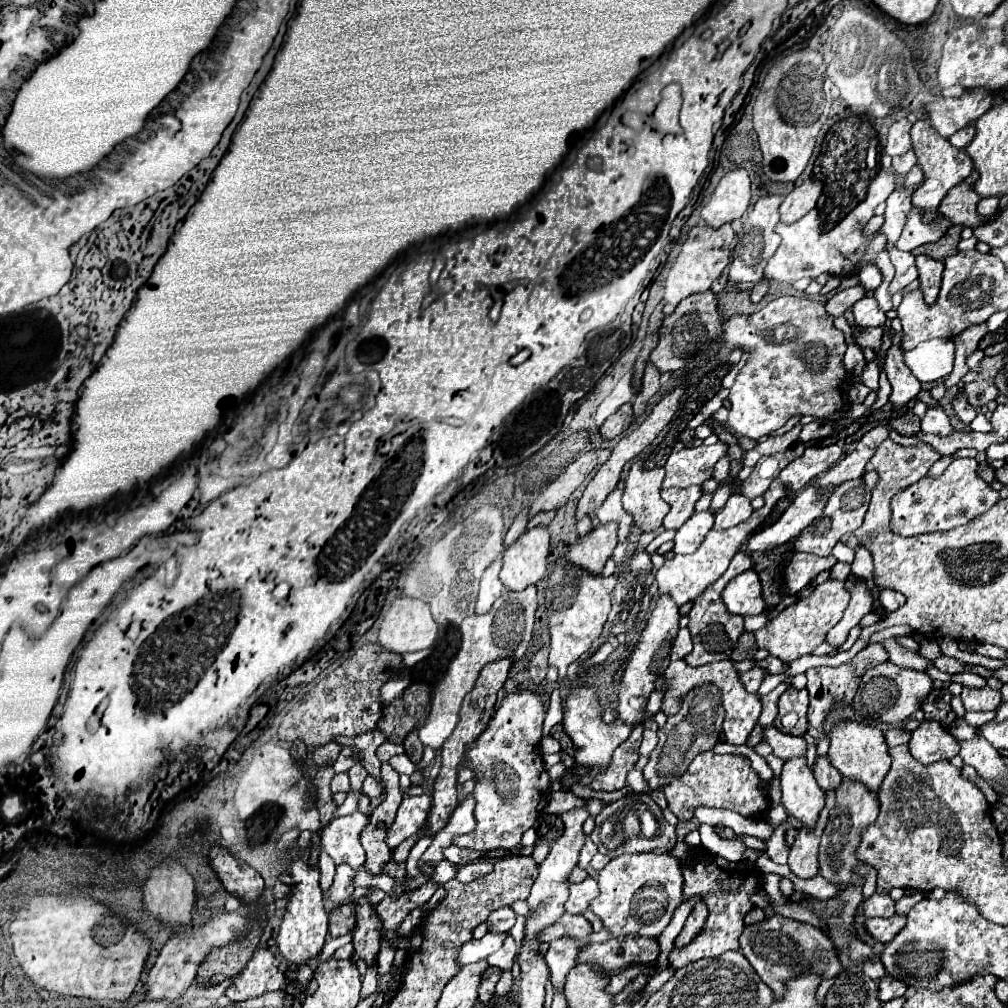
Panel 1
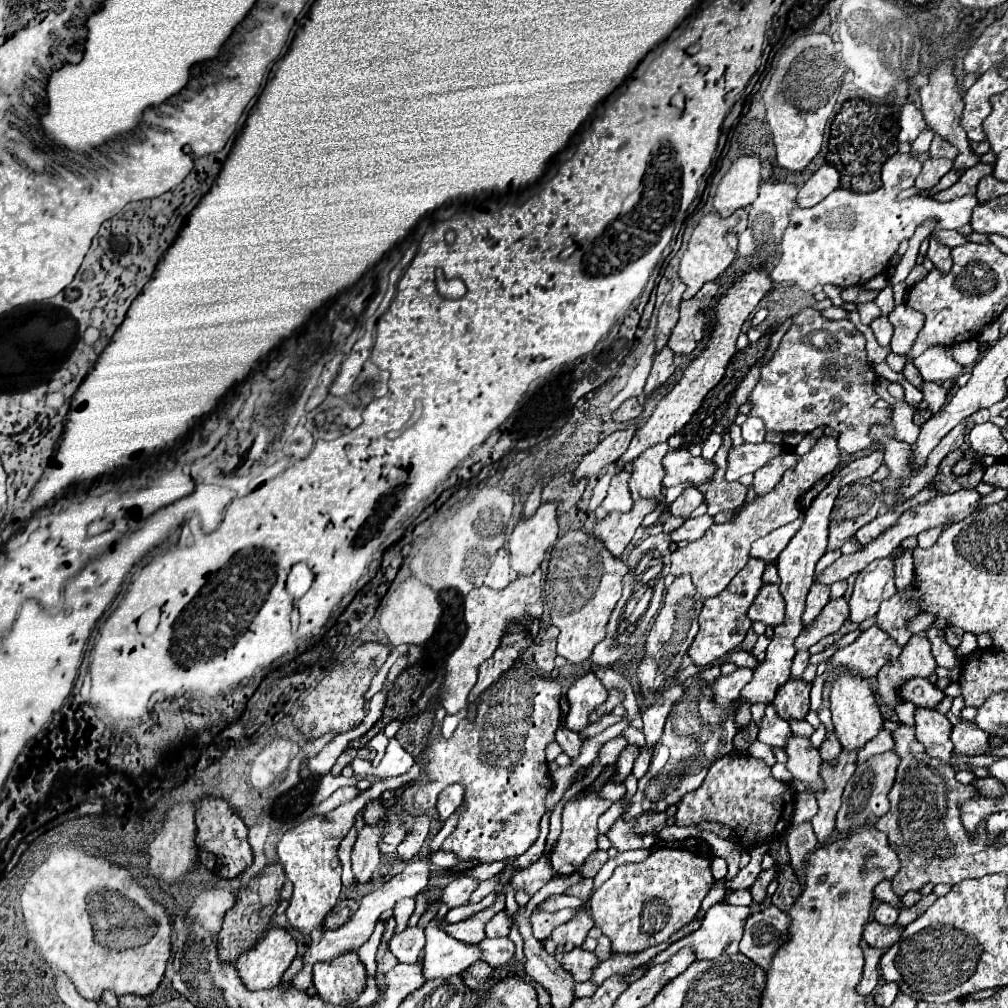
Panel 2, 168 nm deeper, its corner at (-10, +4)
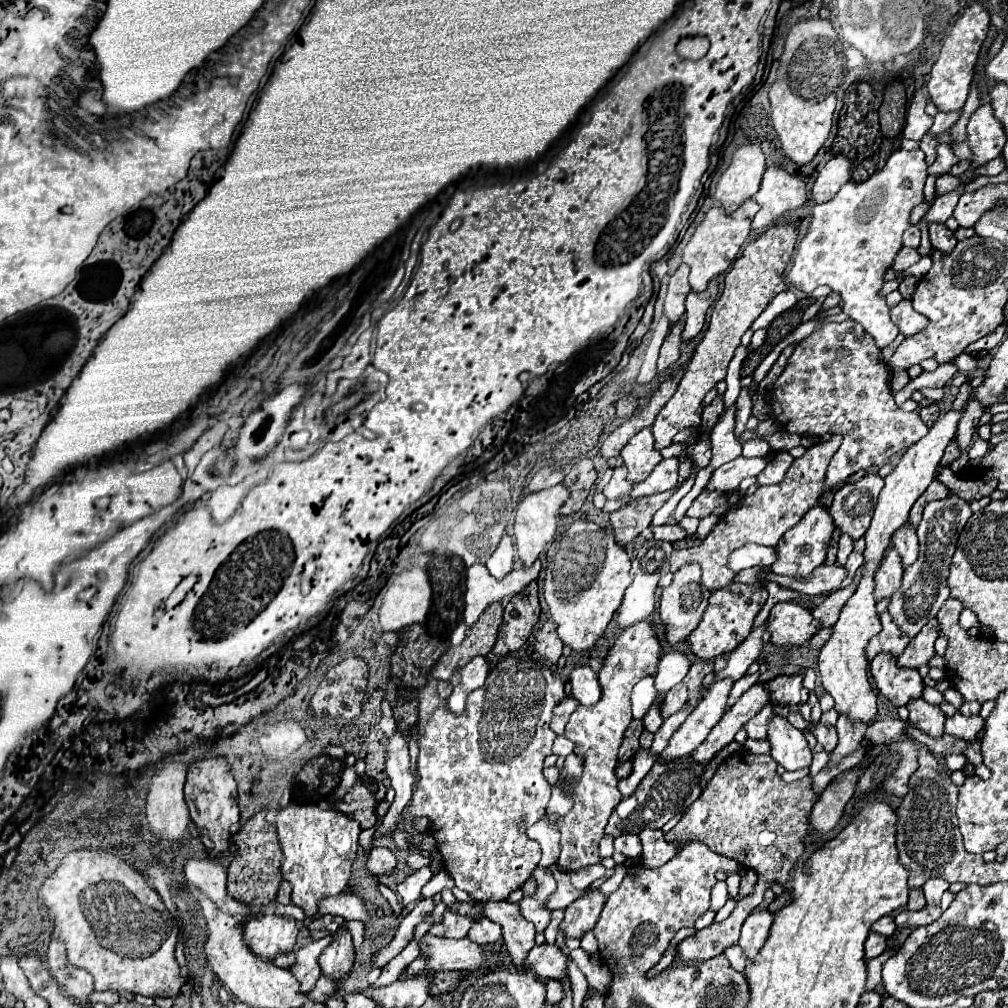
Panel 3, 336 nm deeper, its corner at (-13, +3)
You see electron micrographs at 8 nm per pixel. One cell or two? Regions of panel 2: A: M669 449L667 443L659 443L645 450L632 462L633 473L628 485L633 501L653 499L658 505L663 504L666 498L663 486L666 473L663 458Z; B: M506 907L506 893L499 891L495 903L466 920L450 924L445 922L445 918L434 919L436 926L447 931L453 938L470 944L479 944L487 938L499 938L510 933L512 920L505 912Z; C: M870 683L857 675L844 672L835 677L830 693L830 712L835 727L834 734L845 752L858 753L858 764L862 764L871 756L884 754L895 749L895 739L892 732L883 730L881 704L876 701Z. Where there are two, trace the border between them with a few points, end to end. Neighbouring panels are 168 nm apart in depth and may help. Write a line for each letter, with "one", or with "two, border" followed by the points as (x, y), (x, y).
A: one
B: two, border (504, 909), (501, 909), (484, 926), (487, 937)
C: two, border (883, 730), (871, 739), (858, 753)

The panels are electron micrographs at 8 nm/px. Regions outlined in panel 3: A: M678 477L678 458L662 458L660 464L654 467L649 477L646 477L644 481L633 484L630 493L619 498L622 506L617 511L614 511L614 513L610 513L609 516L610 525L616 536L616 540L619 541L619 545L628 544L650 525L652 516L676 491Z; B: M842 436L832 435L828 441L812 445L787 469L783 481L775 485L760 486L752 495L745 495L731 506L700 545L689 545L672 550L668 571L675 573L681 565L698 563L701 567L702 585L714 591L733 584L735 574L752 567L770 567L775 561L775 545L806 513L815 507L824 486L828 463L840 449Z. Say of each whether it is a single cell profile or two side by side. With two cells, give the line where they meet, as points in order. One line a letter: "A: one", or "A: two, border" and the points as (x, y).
A: two, border (676, 487), (673, 486), (661, 493), (636, 497), (622, 504)
B: two, border (774, 548), (753, 542), (739, 546), (727, 557), (726, 561), (734, 574)

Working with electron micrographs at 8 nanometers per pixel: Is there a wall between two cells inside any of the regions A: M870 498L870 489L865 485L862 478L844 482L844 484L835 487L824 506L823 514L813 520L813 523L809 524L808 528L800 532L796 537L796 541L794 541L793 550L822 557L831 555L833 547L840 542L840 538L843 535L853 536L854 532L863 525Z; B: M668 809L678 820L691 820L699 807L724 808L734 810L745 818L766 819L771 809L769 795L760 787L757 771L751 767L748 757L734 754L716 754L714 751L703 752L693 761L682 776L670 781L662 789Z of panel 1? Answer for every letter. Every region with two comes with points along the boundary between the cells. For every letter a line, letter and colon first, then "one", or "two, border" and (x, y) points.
A: one
B: one

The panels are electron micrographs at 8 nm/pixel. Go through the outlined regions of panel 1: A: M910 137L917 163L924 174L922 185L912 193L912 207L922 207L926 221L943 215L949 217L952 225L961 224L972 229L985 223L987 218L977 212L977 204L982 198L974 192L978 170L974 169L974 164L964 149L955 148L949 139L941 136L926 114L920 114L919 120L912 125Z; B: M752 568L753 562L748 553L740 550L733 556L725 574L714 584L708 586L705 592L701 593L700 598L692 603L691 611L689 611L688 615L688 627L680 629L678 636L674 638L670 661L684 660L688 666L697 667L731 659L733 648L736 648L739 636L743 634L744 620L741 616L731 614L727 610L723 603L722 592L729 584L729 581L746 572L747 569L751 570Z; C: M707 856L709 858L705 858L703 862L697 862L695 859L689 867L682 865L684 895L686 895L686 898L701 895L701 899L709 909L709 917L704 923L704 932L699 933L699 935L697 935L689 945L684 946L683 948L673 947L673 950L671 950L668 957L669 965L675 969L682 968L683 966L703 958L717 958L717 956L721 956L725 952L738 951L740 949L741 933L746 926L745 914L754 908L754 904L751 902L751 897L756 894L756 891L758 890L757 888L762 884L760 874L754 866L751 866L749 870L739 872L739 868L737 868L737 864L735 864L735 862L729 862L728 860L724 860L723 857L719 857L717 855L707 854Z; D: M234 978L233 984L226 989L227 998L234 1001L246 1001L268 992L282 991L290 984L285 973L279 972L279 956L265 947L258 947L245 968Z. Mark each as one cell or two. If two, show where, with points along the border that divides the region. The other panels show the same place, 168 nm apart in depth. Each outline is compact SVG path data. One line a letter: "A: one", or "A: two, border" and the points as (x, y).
A: two, border (974, 169), (944, 196), (937, 207), (940, 214)
B: two, border (688, 627), (691, 636), (691, 650), (684, 659)
C: one
D: one

